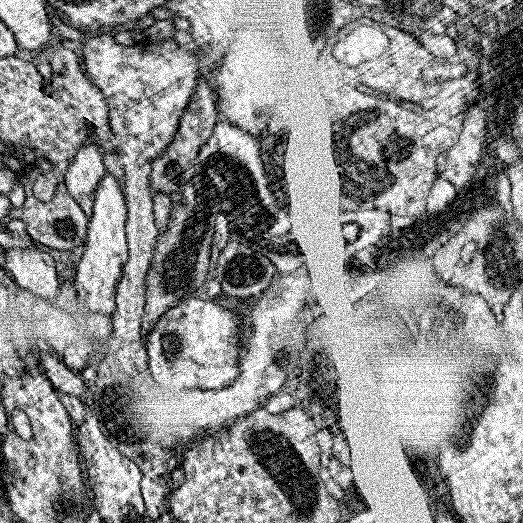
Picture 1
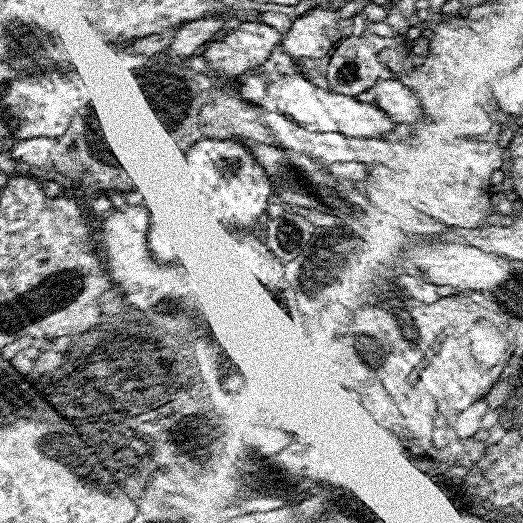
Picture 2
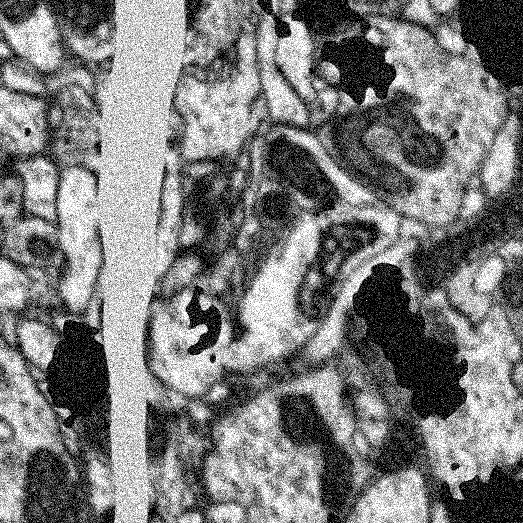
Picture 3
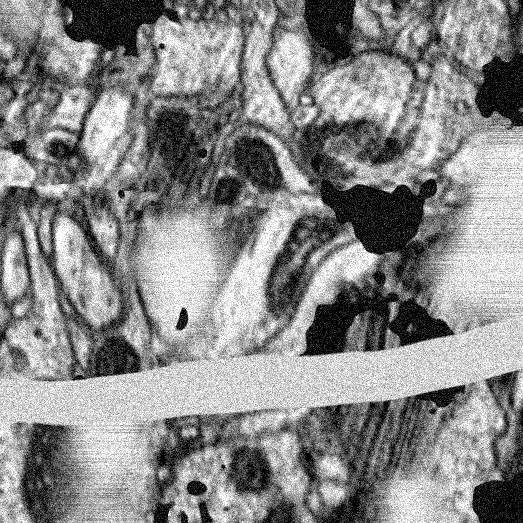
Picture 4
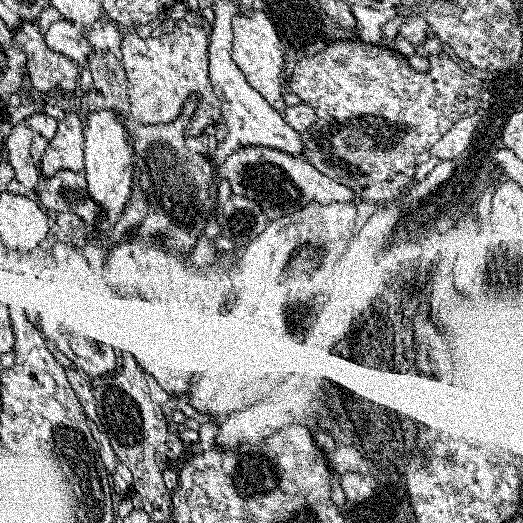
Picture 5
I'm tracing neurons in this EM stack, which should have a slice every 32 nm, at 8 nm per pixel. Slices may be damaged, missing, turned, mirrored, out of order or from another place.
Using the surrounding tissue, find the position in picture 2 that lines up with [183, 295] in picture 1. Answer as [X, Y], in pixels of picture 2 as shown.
[272, 183]

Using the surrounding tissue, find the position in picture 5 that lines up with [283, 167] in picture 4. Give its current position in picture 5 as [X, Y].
[304, 182]

